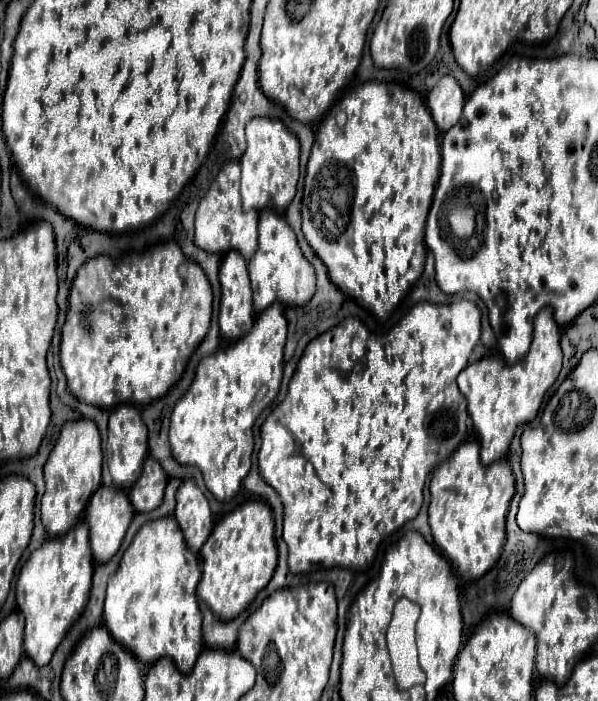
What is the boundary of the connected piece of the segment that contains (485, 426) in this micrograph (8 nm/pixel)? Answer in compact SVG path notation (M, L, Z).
M542 309L534 319L534 339L526 359L508 365L500 357L484 357L458 375L458 387L468 399L468 411L474 429L480 437L480 457L482 465L490 465L508 455L510 441L518 425L532 421L540 409L546 391L554 385L562 369L562 349L560 349L560 329L552 317L552 309Z

